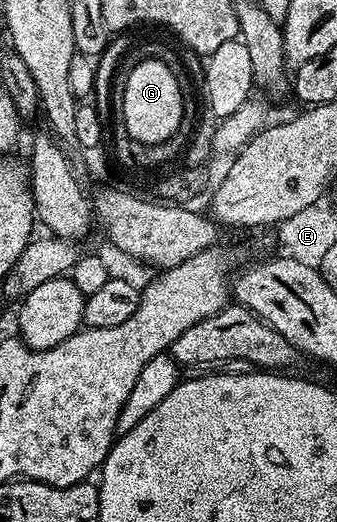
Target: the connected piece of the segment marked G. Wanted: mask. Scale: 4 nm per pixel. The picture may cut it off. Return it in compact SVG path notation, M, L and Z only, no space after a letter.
M159 58L139 60L129 69L125 89L121 92L121 120L128 139L157 144L175 135L187 107L186 97L176 81L177 72Z

